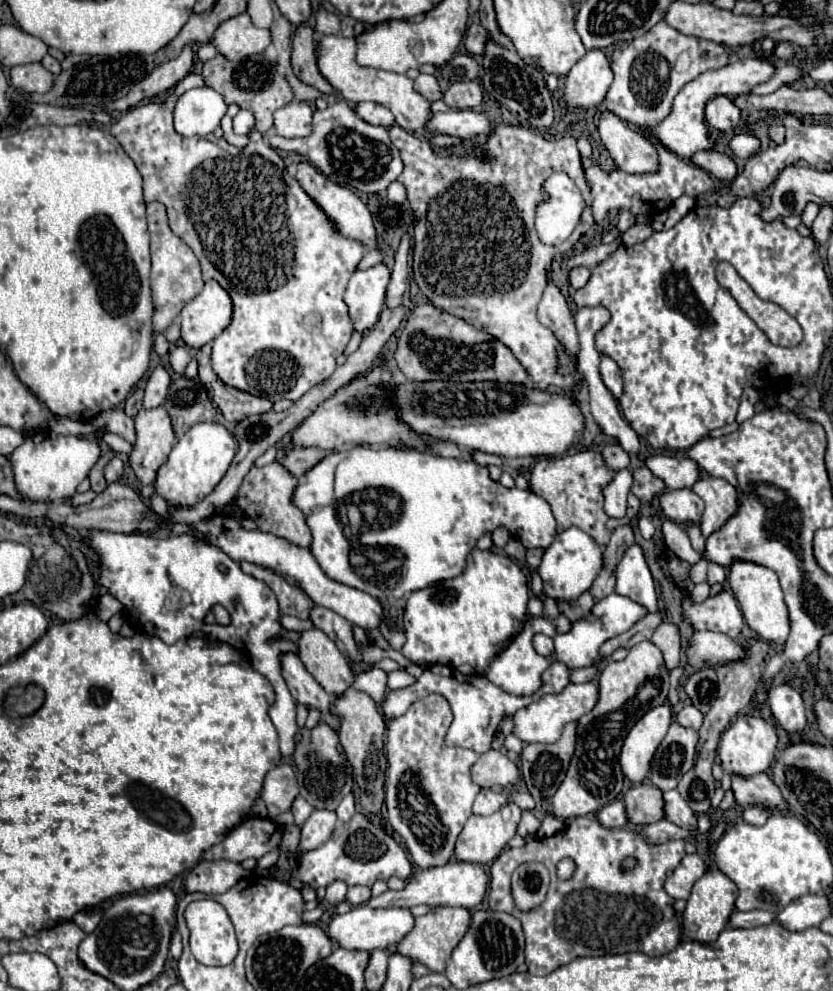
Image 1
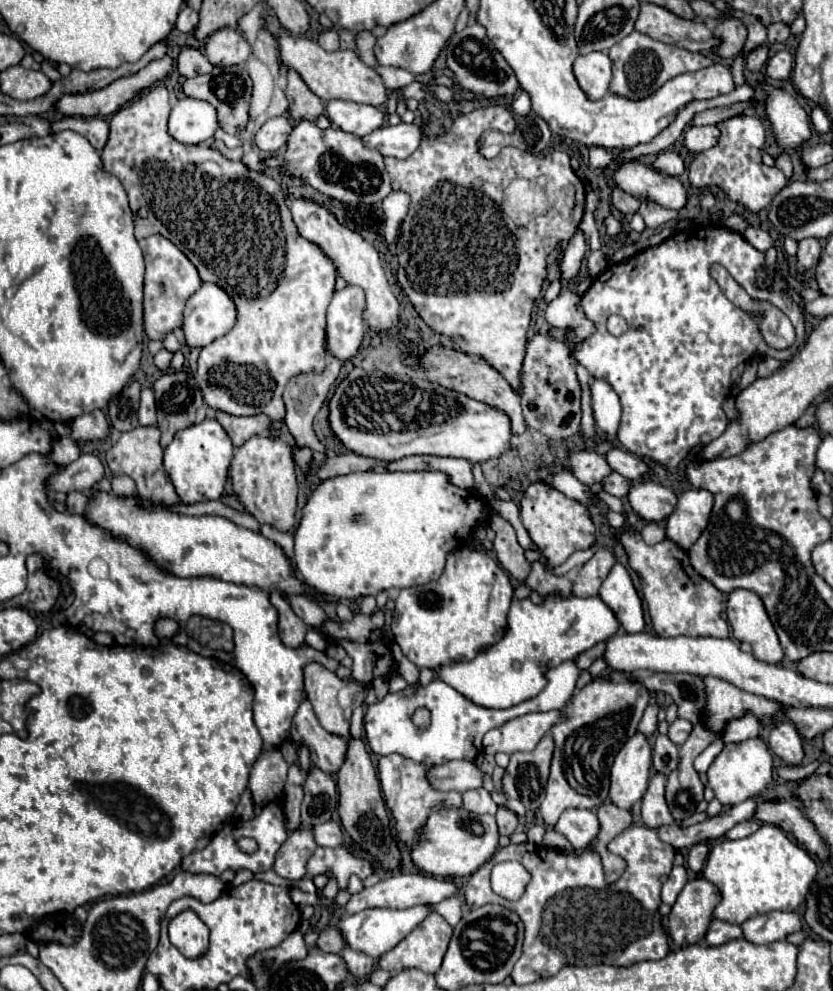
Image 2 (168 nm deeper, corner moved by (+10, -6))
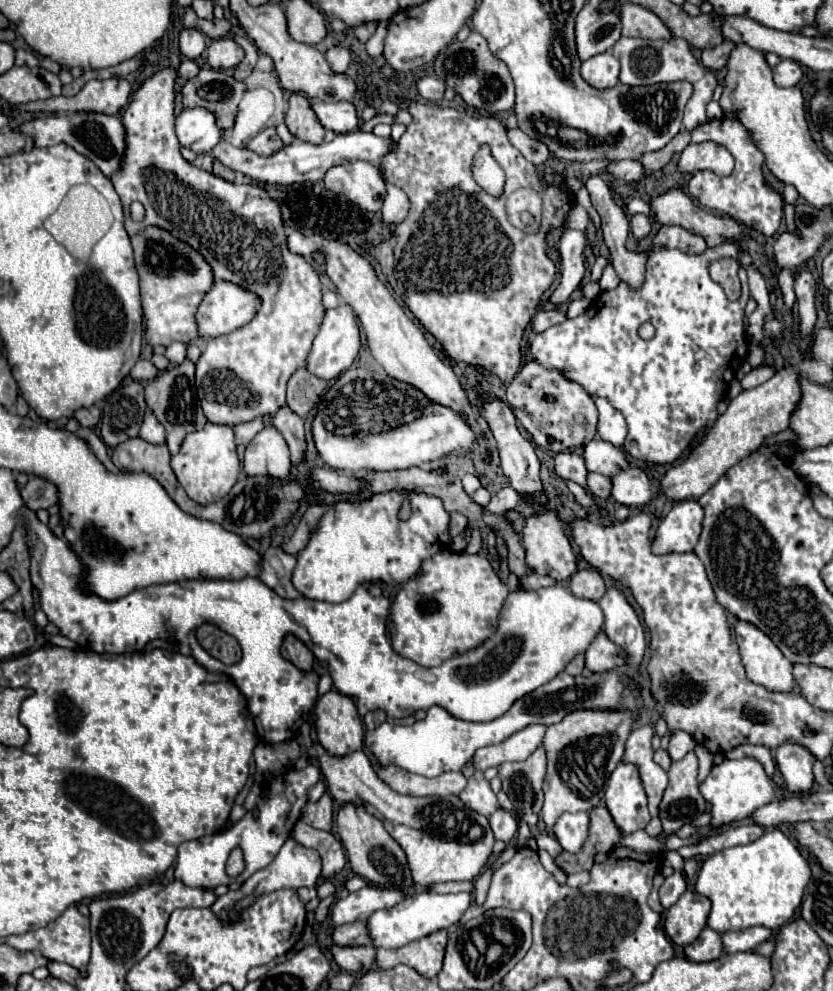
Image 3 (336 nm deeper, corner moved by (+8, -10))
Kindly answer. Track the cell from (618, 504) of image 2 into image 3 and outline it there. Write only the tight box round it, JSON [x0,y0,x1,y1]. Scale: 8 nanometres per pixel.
[555,452,587,486]

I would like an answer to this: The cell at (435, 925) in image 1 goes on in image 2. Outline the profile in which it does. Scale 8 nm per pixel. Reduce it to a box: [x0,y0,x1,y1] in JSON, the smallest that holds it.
[379,912,453,974]

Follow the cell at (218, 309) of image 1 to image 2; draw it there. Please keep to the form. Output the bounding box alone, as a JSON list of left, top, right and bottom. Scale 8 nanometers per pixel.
[183,284,235,348]

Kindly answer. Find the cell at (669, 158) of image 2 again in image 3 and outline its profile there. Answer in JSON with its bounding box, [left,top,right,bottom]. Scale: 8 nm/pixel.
[607,160,645,182]

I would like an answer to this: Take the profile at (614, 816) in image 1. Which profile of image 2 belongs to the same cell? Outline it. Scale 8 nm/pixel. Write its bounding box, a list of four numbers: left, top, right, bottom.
[555,808,599,848]

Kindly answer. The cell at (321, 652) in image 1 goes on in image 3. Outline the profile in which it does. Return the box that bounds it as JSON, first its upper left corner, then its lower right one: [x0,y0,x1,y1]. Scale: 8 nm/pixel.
[315,692,363,756]

